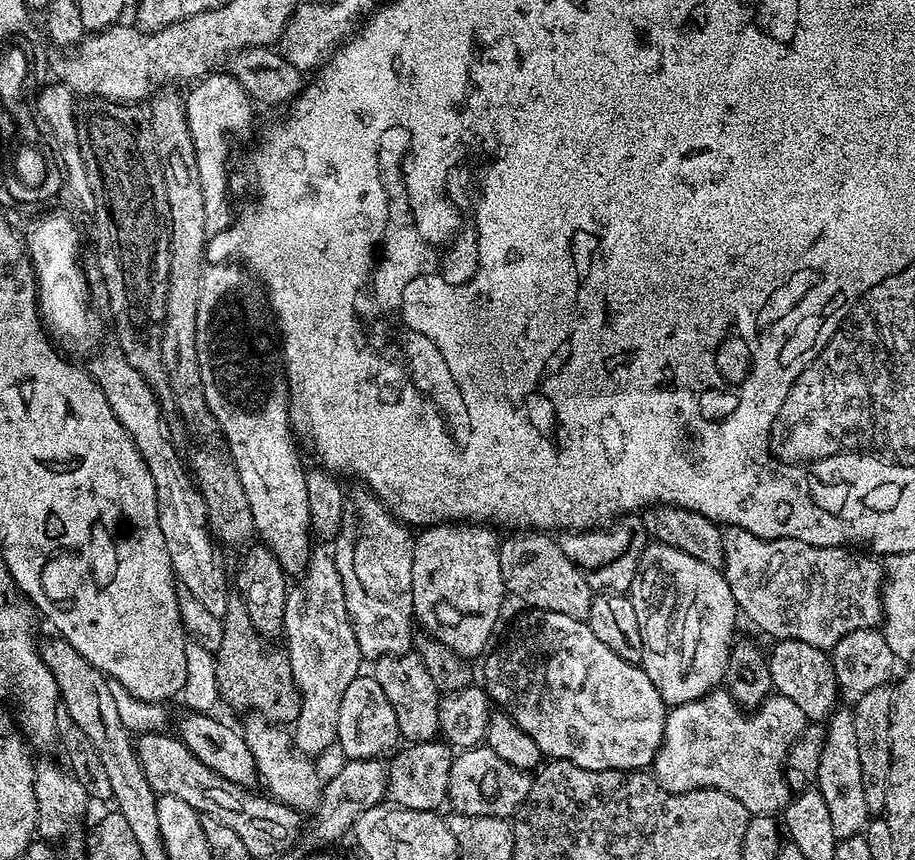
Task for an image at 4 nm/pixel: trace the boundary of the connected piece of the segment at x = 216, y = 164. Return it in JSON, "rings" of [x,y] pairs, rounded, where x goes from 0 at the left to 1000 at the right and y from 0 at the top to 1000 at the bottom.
{"rings":[[[245,81],[237,88],[222,90],[211,102],[214,103],[210,108],[204,108],[202,126],[208,156],[212,160],[212,179],[216,184],[216,207],[221,207],[225,253],[234,258],[237,266],[244,267],[256,255],[256,242],[249,238],[249,153],[267,153],[274,147],[278,117],[271,106]]]}

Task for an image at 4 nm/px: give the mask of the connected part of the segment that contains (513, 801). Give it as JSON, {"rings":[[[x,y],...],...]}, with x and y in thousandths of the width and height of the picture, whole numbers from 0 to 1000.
{"rings":[[[531,867],[509,870],[497,876],[492,891],[492,914],[489,934],[494,944],[504,949],[563,950],[575,923],[579,923],[581,902],[578,899],[549,886],[540,872]]]}

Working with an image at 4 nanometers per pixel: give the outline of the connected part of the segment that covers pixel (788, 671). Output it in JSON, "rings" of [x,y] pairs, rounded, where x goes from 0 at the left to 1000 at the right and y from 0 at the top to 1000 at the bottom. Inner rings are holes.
{"rings":[[[848,744],[845,750],[844,758],[842,753],[842,757],[838,759],[839,778],[842,779],[845,801],[851,808],[863,812],[863,816],[868,816],[868,821],[872,821],[872,826],[877,826],[880,838],[904,838],[905,834],[916,822],[916,815],[914,813],[920,809],[920,801],[914,792],[914,785],[911,784],[908,762],[902,755],[895,753],[894,751],[884,751],[875,744]]]}

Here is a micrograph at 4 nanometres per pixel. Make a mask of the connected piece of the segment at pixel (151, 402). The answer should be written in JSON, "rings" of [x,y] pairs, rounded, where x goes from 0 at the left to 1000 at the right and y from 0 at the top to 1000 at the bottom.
{"rings":[[[125,388],[115,390],[109,405],[95,420],[94,430],[103,440],[103,444],[116,458],[116,467],[120,467],[120,477],[133,491],[138,505],[151,519],[151,528],[155,528],[155,537],[160,537],[160,547],[164,547],[164,556],[168,556],[168,574],[173,588],[173,612],[177,612],[177,626],[181,626],[181,644],[186,644],[188,663],[192,667],[197,684],[208,686],[230,714],[244,719],[251,692],[251,670],[245,666],[245,656],[236,643],[237,629],[227,613],[225,584],[221,579],[211,550],[208,548],[202,531],[197,531],[192,516],[188,513],[188,502],[184,498],[170,498],[170,488],[179,484],[177,466],[167,456],[166,450],[138,421],[138,412],[133,412],[133,402]]]}

